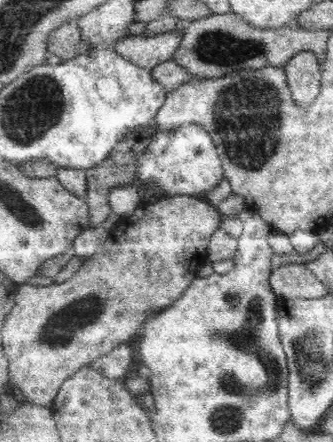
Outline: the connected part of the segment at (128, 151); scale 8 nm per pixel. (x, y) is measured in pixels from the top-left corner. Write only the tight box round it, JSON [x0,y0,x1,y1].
[85,122,156,228]

